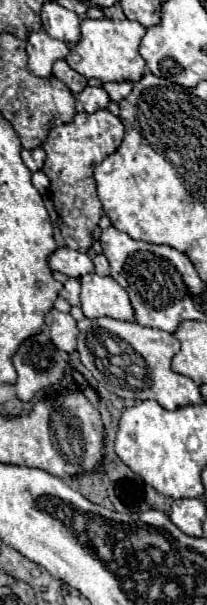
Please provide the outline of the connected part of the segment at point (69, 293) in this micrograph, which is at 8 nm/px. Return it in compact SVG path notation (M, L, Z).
M52 272L52 276L64 284L64 288L60 290L60 296L64 300L68 300L72 306L80 306L80 282L76 278L64 276L62 272Z

